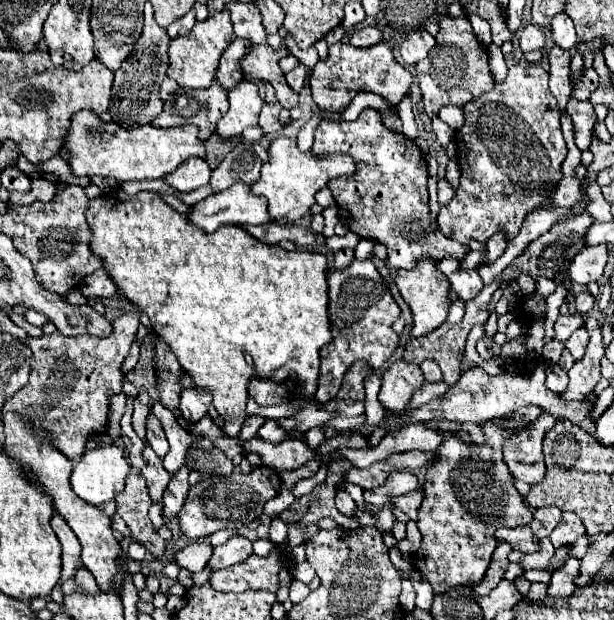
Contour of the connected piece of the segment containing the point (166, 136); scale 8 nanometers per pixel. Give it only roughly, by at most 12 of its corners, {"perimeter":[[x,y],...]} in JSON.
{"perimeter":[[77,111],[63,137],[73,175],[163,179],[197,127],[125,129]]}

